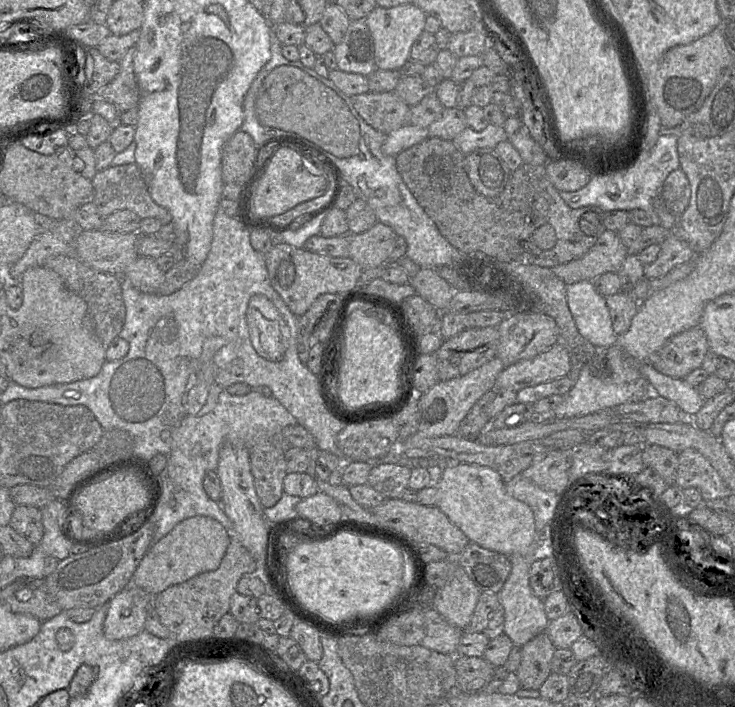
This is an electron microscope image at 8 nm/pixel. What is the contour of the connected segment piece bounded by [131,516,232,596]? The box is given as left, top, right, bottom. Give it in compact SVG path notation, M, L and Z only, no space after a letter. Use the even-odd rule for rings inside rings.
M208 516L187 518L151 545L131 578L131 585L150 596L156 596L170 586L183 583L199 574L214 571L220 566L231 539L232 533L214 518Z

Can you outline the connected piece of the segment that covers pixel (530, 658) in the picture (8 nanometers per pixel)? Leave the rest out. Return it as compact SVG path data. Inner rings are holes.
M542 632L522 647L521 663L515 672L520 687L539 690L551 674L551 659L555 646L546 632Z

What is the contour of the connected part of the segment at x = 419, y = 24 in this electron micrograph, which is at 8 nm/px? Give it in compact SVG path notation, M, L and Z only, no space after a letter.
M416 4L392 8L377 6L365 19L374 39L374 56L377 69L400 70L410 59L413 44L425 31L427 14Z

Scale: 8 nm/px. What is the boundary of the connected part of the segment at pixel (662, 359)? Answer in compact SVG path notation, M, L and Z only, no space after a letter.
M696 326L671 337L648 361L657 371L684 379L701 367L708 352L705 332Z

